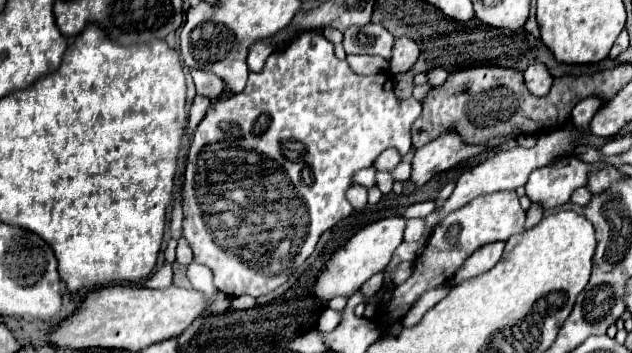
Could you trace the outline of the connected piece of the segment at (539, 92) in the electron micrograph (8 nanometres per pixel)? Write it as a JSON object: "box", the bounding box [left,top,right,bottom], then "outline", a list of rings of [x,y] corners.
{"box":[524,64,552,96],"outline":[[[532,64],[526,68],[524,72],[524,78],[526,78],[526,86],[528,90],[534,94],[534,96],[544,96],[550,92],[552,88],[552,74],[548,72],[548,68],[544,64]]]}

